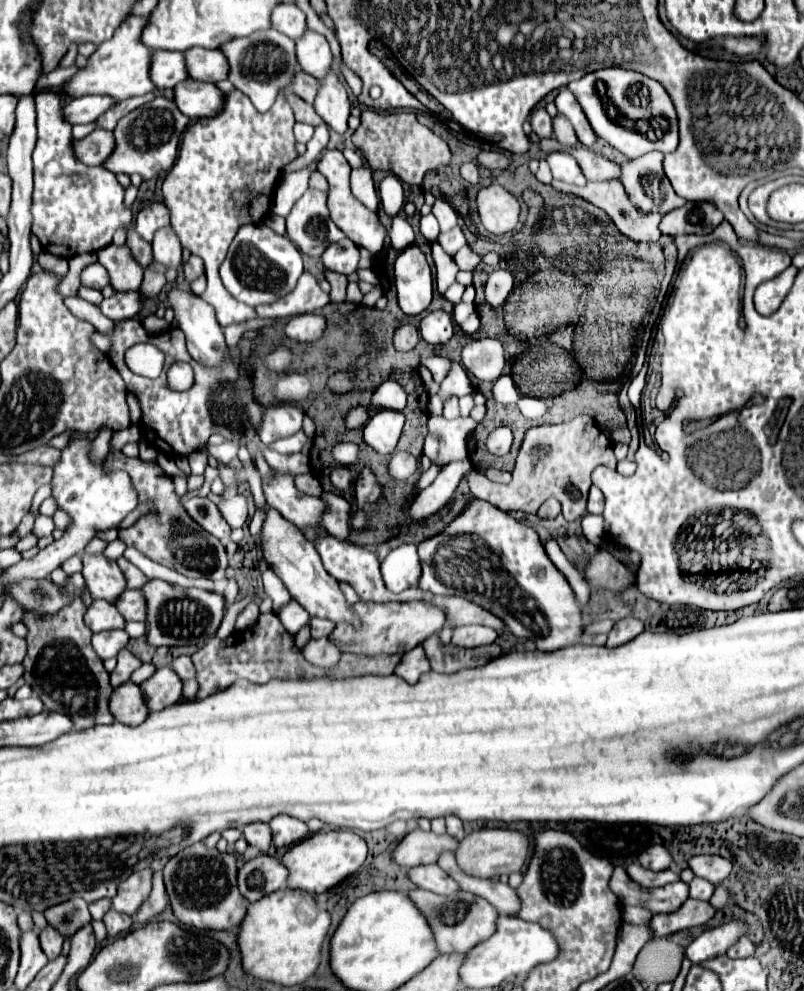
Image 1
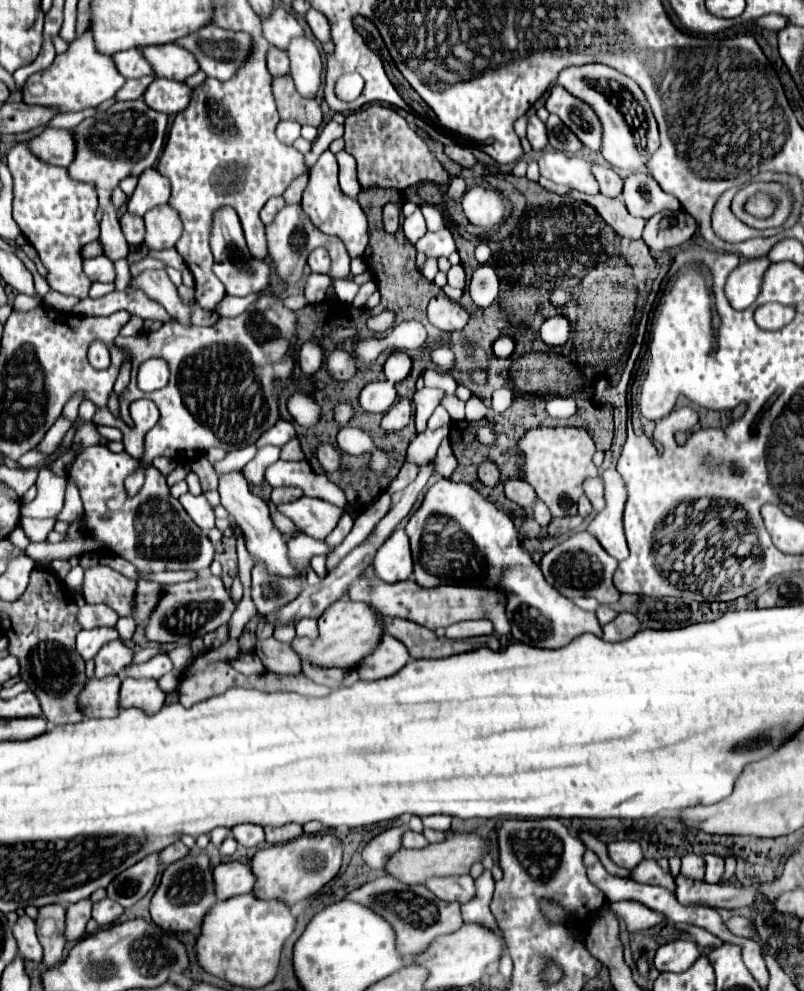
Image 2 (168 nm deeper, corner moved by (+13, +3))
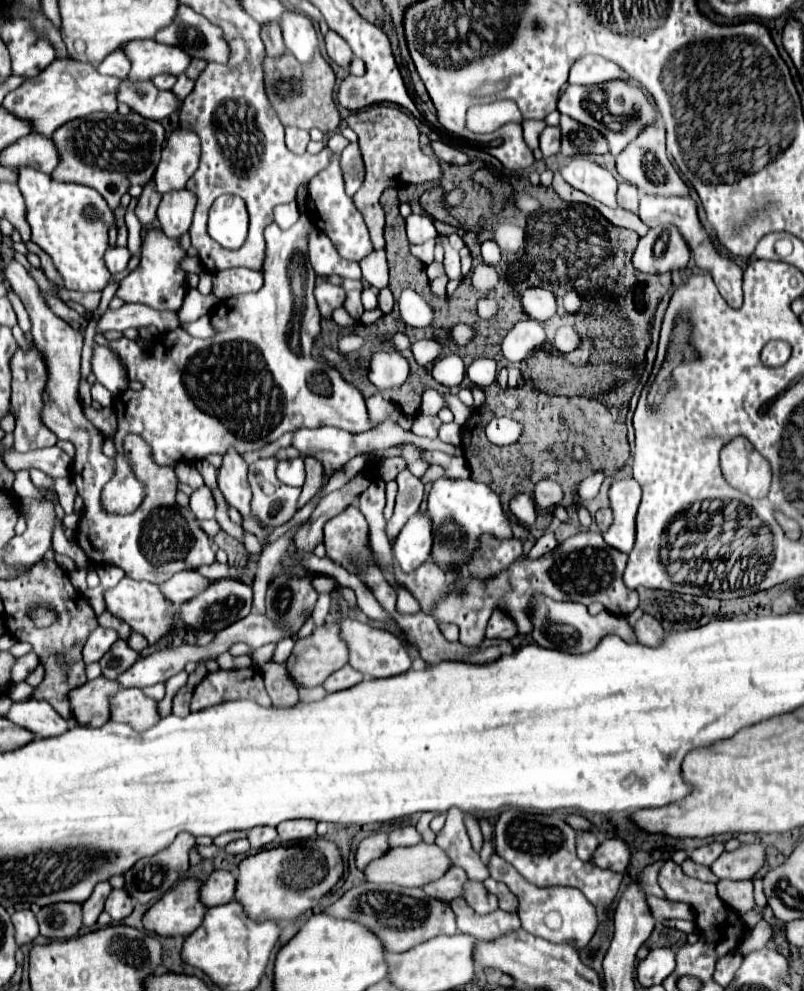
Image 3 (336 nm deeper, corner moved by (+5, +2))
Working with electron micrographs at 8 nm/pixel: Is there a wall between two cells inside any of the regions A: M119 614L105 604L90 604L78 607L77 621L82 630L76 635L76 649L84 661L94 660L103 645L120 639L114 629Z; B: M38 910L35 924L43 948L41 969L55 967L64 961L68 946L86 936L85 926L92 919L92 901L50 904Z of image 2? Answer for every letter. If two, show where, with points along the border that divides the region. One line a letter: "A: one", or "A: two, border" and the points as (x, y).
A: two, border (113, 628), (97, 626), (82, 630)
B: two, border (66, 905), (63, 938), (67, 946)

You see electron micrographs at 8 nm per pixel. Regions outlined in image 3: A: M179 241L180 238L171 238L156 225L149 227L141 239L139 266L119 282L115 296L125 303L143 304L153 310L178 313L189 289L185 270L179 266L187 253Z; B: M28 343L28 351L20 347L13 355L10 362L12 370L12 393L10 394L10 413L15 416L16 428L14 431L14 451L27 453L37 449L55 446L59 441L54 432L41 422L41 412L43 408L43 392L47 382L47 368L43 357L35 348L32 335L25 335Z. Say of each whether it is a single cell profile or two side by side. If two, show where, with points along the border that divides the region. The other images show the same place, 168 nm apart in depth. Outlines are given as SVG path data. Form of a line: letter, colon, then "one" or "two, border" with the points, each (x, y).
A: one
B: one

